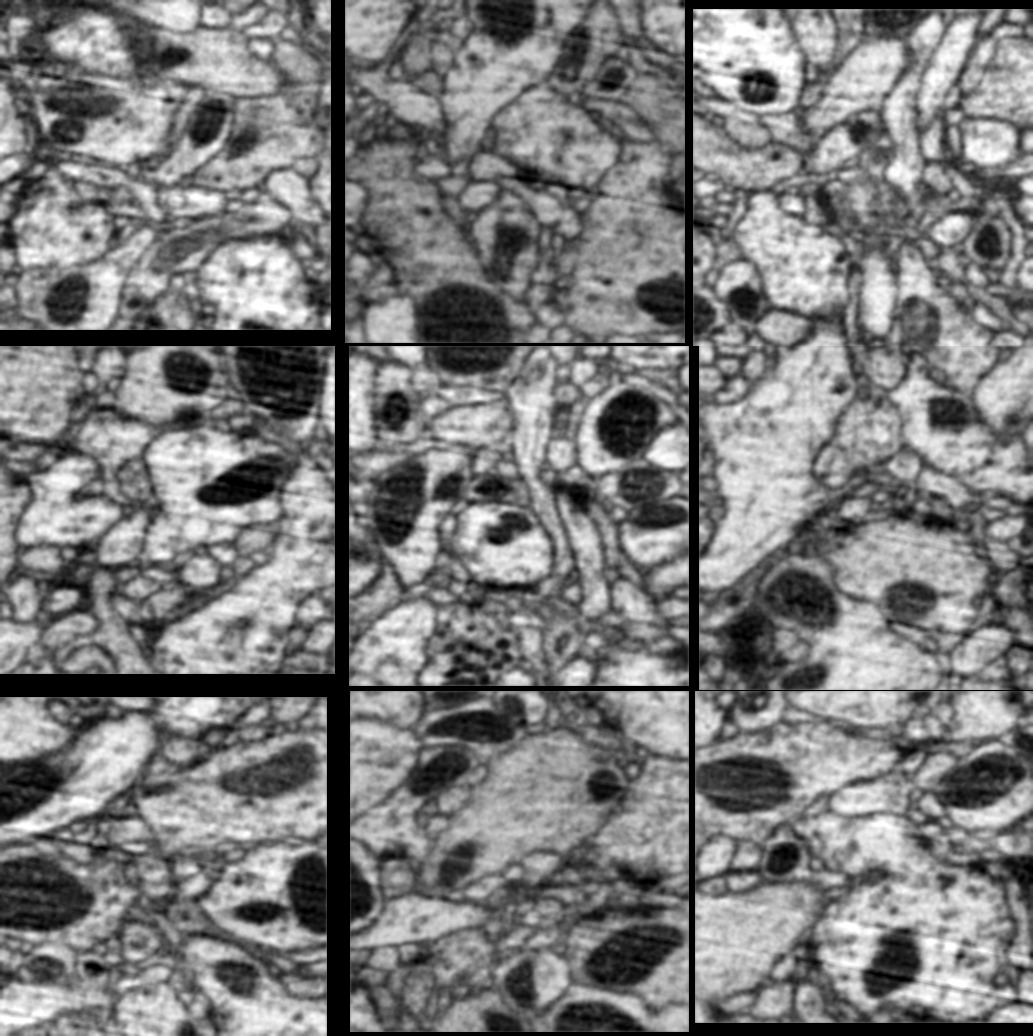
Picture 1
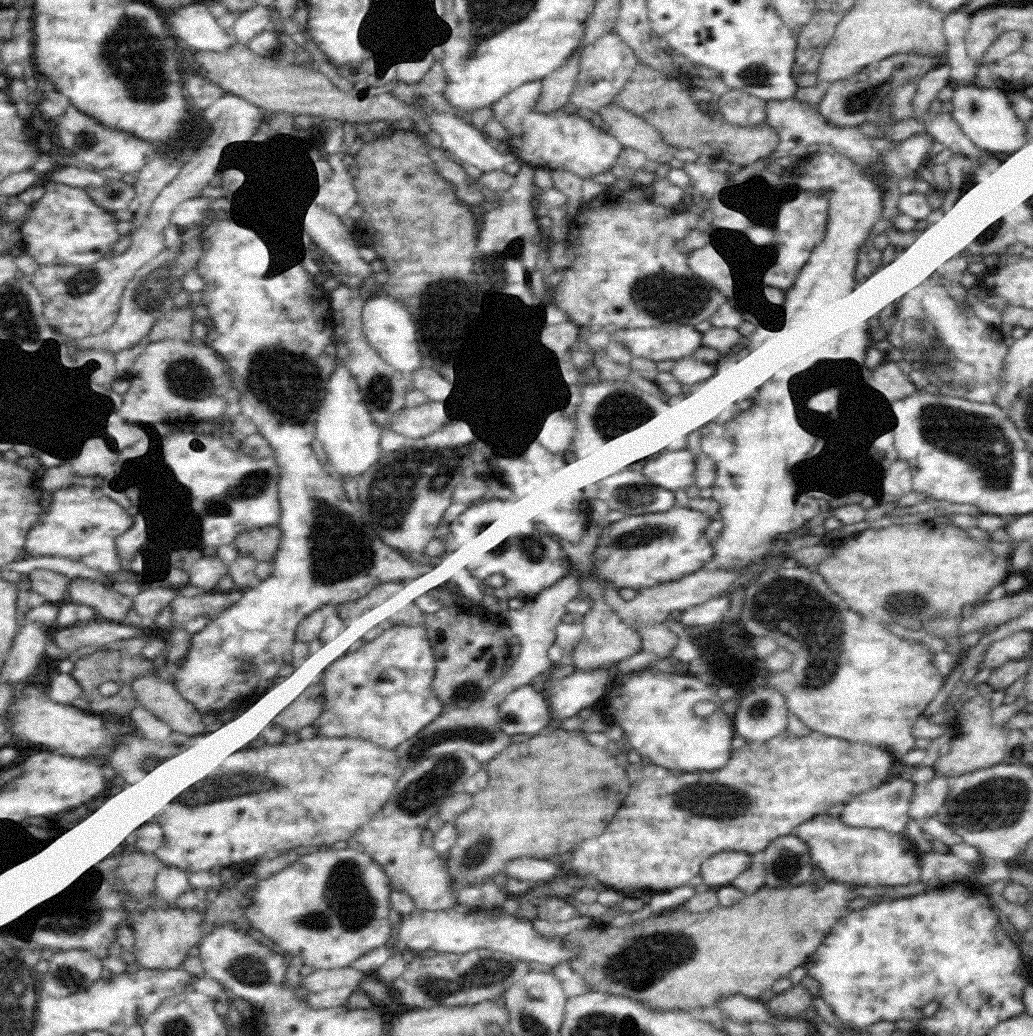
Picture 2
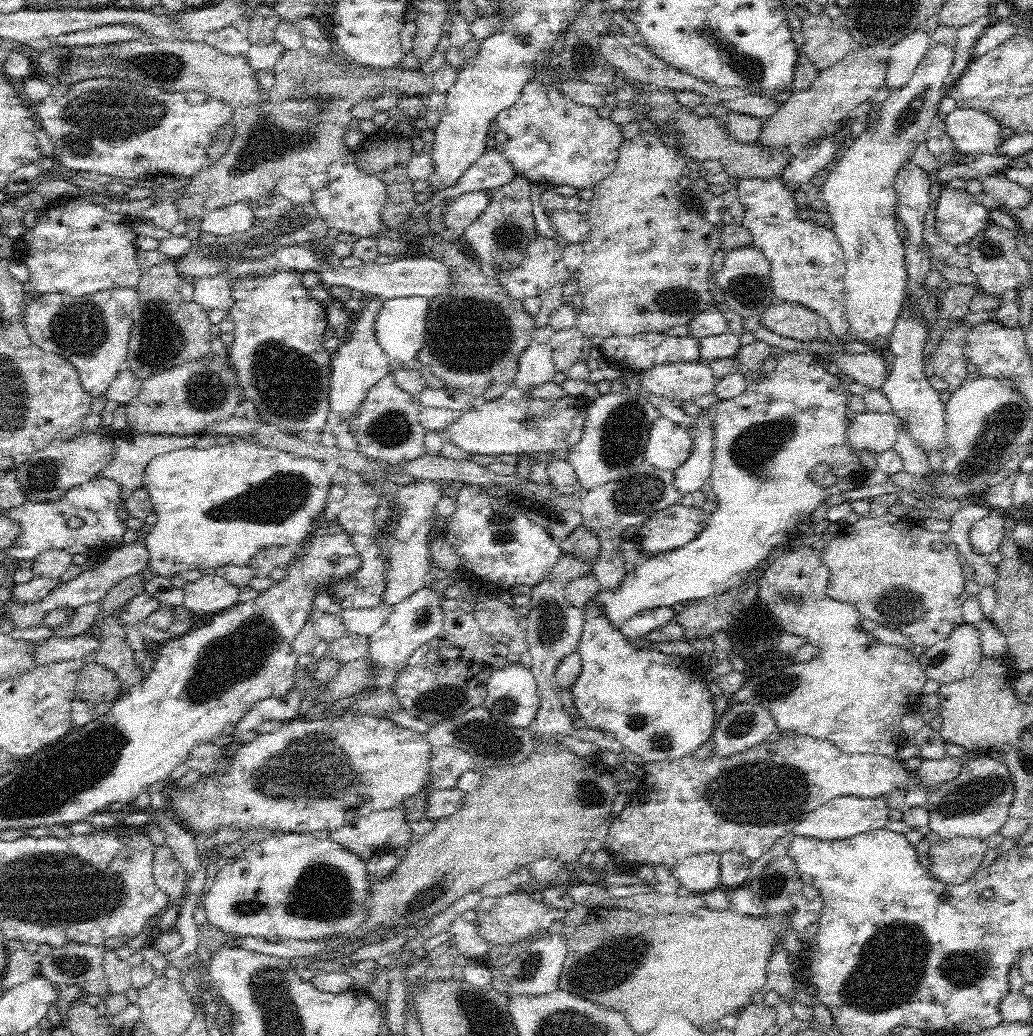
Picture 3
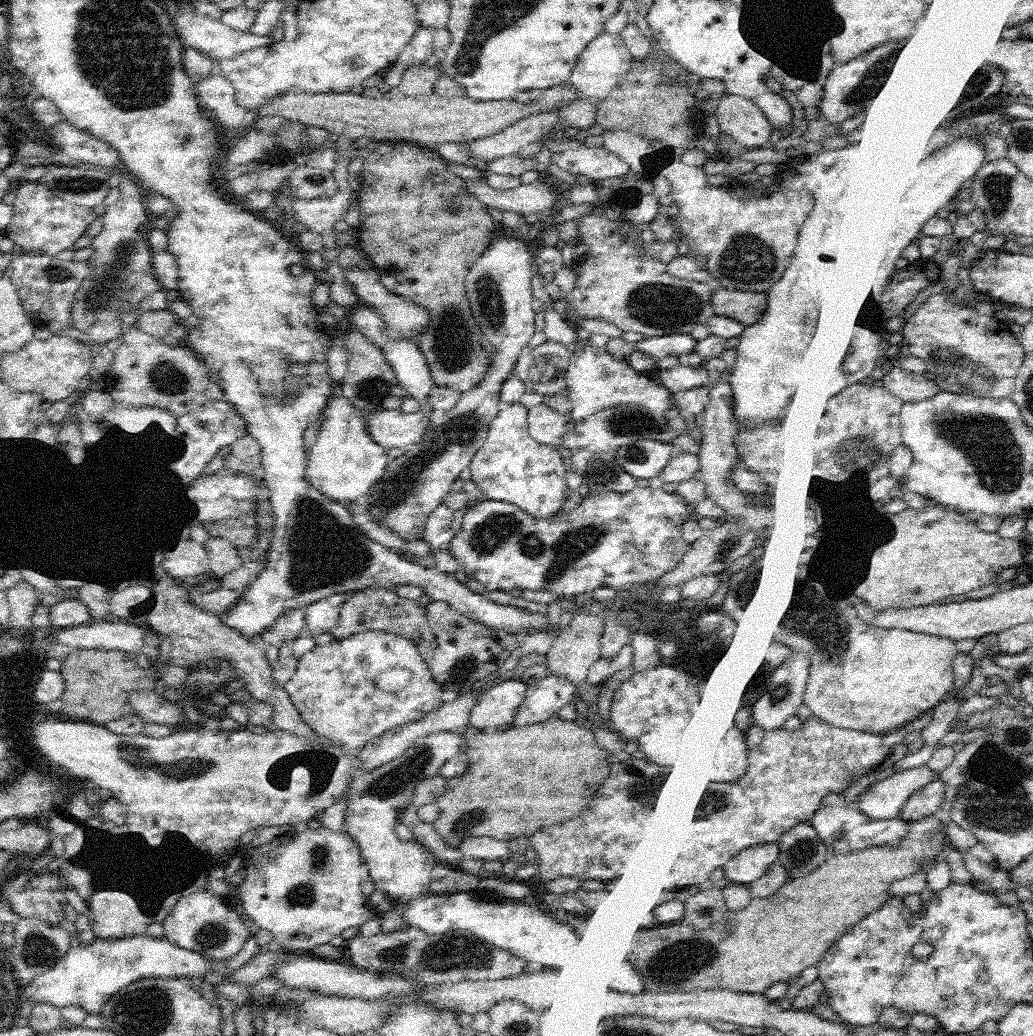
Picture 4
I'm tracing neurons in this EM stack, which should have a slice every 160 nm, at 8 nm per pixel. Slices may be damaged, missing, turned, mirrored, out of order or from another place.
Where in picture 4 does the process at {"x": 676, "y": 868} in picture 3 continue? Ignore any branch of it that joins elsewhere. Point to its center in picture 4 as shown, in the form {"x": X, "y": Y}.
{"x": 748, "y": 866}

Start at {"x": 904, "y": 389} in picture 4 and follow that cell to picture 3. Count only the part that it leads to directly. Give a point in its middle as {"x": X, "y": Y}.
{"x": 870, "y": 368}

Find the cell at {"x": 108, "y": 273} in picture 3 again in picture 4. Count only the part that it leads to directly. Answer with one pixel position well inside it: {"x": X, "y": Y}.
{"x": 42, "y": 223}

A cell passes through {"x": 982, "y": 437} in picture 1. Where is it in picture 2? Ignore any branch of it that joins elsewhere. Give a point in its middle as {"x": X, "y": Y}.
{"x": 963, "y": 452}

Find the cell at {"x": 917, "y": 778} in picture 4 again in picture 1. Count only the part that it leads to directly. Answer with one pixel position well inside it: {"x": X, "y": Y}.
{"x": 891, "y": 795}

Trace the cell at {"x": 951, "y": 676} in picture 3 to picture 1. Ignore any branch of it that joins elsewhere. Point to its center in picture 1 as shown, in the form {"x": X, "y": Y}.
{"x": 980, "y": 648}

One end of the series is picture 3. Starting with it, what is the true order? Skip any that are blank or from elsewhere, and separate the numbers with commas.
3, 1, 2, 4

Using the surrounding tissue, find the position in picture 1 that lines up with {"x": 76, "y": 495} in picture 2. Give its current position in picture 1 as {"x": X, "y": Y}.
{"x": 74, "y": 488}

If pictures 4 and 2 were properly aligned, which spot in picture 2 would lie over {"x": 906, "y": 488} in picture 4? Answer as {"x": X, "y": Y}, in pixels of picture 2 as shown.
{"x": 904, "y": 493}

